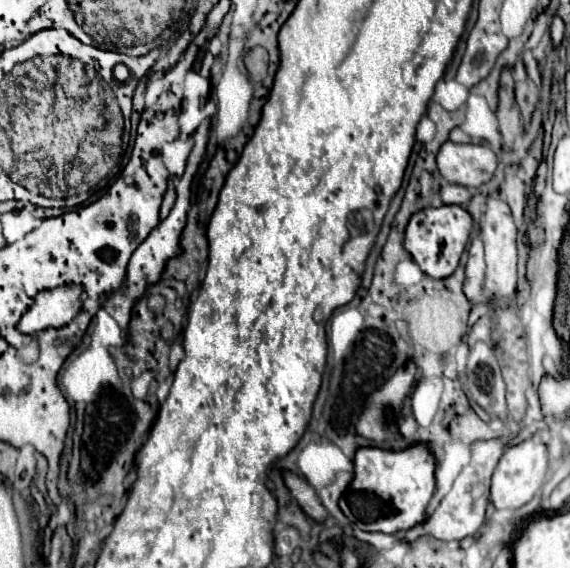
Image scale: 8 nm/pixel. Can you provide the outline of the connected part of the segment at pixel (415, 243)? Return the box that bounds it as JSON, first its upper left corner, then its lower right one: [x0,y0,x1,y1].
[405,205,473,279]

